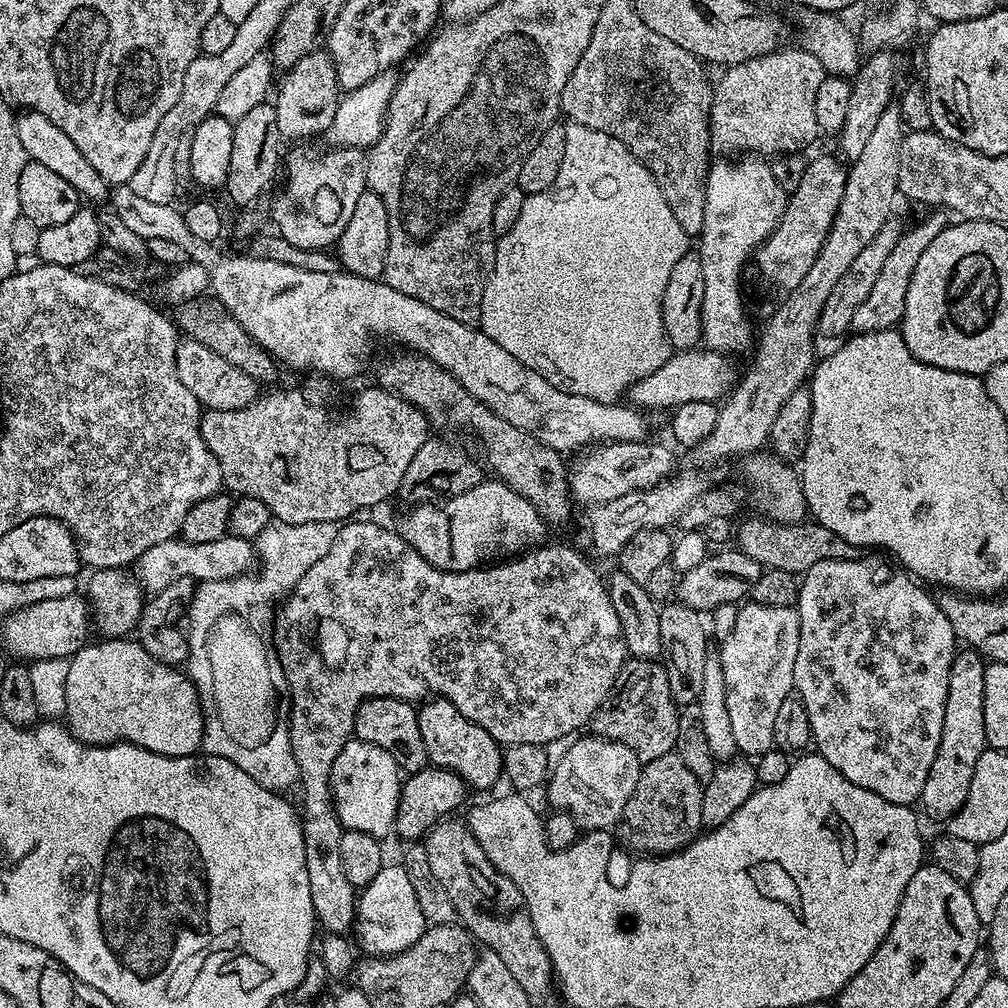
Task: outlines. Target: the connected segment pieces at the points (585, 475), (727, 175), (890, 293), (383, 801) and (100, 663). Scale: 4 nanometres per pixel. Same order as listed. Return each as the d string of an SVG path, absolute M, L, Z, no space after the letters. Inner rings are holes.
M626 442L622 444L605 443L590 456L584 457L575 465L571 465L568 473L568 485L572 491L573 501L577 505L595 506L614 502L614 498L622 498L626 494L644 492L655 484L660 484L673 475L676 460L672 452L664 444L648 444L649 442Z
M720 158L709 167L704 182L704 221L698 237L698 255L702 262L702 334L703 347L709 352L744 352L753 347L754 328L752 320L744 309L744 296L740 293L740 275L744 267L749 267L756 250L764 244L764 239L772 235L782 218L788 196L774 179L771 163L764 158Z
M932 210L925 220L917 222L913 228L905 227L900 233L900 241L890 250L886 263L882 265L882 271L878 273L878 279L870 294L858 310L854 310L854 322L851 331L859 334L861 332L881 332L887 328L896 328L900 323L904 307L906 306L906 286L910 286L910 274L914 274L914 266L918 266L918 258L922 258L922 250L942 234L946 227L945 213L940 210ZM941 212L941 213L940 213ZM944 215L944 216L943 216Z
M351 739L342 746L342 754L334 758L334 770L332 771L332 803L336 806L336 816L341 825L348 830L363 830L373 834L393 831L396 821L396 802L398 799L398 769L394 758L386 754L386 750L372 748L370 742L362 742Z
M104 638L99 641L101 644L89 642L83 648L79 648L74 655L68 660L70 666L70 674L66 678L66 717L67 727L72 735L79 738L84 744L133 744L139 748L150 750L154 754L162 754L163 756L194 756L201 751L204 734L204 710L201 708L200 696L196 692L196 687L192 685L191 680L183 671L177 670L171 664L163 664L158 662L158 658L154 658L150 654L146 654L146 650L135 638Z

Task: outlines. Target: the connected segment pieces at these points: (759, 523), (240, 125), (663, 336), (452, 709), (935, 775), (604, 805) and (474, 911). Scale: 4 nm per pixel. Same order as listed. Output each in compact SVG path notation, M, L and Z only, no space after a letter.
M755 518L756 520L748 520L736 532L735 547L741 552L745 552L750 558L754 558L754 562L760 564L761 569L767 570L786 570L793 574L803 574L810 570L810 566L814 566L818 562L826 562L827 560L858 560L861 559L861 549L856 545L846 542L846 538L838 538L838 534L834 534L834 530L826 530L826 526L815 522L801 522L798 524L778 524L774 520L767 518Z
M265 102L255 106L243 117L233 123L234 147L230 153L230 174L226 178L224 188L228 196L236 204L252 206L256 199L267 190L280 168L280 147L282 141L278 134L278 114L276 105Z
M571 122L563 125L564 157L562 170L558 170L558 178L554 178L554 186L544 192L533 192L525 195L522 215L509 232L499 237L496 242L496 257L490 278L486 282L486 290L482 294L482 310L480 311L479 329L494 338L502 350L514 354L518 362L530 366L546 382L558 386L558 390L566 390L570 394L578 394L582 398L594 398L603 404L615 404L627 393L628 387L650 374L658 366L665 364L674 349L668 343L668 335L662 322L662 294L666 294L666 282L670 282L670 270L678 263L678 258L685 256L690 250L690 238L678 226L678 218L670 210L662 190L650 170L618 138L610 134L602 134L591 130L590 126L582 126Z
M429 699L418 708L418 730L422 730L422 742L426 742L429 761L435 767L445 768L464 781L469 789L492 788L501 783L504 770L504 754L482 726L470 722L449 700Z
M975 650L957 651L954 662L950 666L950 686L946 694L946 718L942 718L942 742L938 742L938 754L934 754L934 766L930 766L930 774L926 778L926 786L922 790L919 803L924 804L924 812L932 820L947 822L958 810L962 810L962 802L966 802L966 794L970 794L970 778L974 778L974 766L978 766L978 758L984 751L986 738L986 714L984 699L986 698L986 660Z
M581 735L577 744L561 754L557 764L555 761L546 781L548 800L555 811L569 812L580 830L608 830L620 823L626 802L630 802L634 786L638 786L642 761L622 742L587 735Z
M440 821L423 839L432 874L450 897L461 925L475 941L480 943L481 940L484 948L494 950L494 954L506 962L510 974L518 978L532 1005L550 1003L552 992L554 996L552 963L530 921L522 892L486 858L465 823L450 821Z

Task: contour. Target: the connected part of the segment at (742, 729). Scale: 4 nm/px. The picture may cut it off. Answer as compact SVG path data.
M745 603L730 638L719 645L722 678L726 678L726 714L734 729L737 753L758 758L774 746L774 722L782 702L794 689L794 658L798 658L800 619L795 607Z

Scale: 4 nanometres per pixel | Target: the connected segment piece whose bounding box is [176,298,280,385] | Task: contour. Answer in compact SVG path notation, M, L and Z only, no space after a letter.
M204 298L194 300L181 305L178 318L176 317L177 327L189 339L196 340L204 346L214 350L216 354L225 358L226 362L230 362L232 366L237 366L243 373L254 377L258 384L272 384L278 378L278 370L280 370L277 361L265 349L259 348L254 343L244 328L240 326L234 316L223 307L218 301Z

